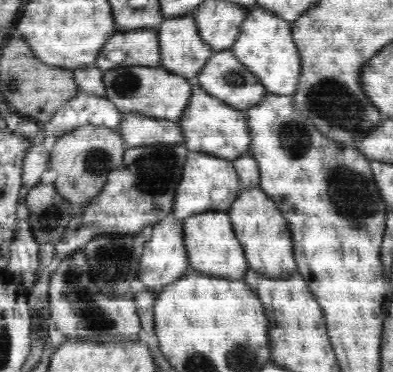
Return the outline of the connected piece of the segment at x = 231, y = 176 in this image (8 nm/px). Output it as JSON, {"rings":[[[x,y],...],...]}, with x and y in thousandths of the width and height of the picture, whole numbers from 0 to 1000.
{"rings":[[[483,406],[466,449],[463,489],[445,513],[443,567],[435,581],[471,594],[478,583],[522,567],[583,570],[588,546],[606,532],[613,511],[606,460],[598,460],[590,430],[519,409]]]}

